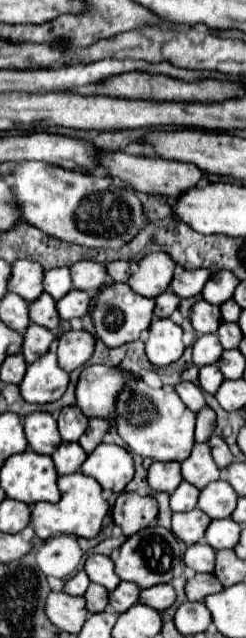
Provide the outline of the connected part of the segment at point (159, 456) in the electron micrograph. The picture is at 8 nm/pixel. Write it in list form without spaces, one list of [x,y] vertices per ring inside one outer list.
[[[130,380],[124,390],[118,396],[120,408],[126,408],[126,418],[134,426],[134,430],[128,430],[128,436],[124,436],[124,442],[132,454],[138,454],[142,458],[154,458],[154,460],[176,460],[182,462],[190,456],[190,450],[194,446],[194,424],[196,414],[192,414],[184,402],[178,398],[178,394],[170,388],[150,388],[142,380]]]

